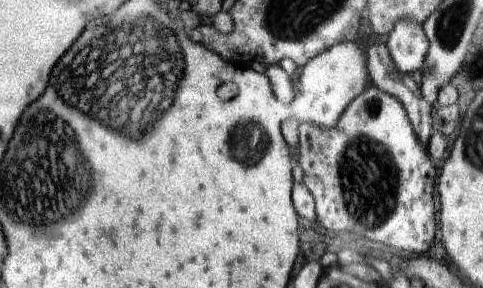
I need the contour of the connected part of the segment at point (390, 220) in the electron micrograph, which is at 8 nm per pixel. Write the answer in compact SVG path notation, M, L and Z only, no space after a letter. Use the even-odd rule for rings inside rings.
M376 85L368 86L359 94L347 107L346 110L340 115L336 124L329 129L322 129L320 127L310 126L308 123L302 123L298 127L299 141L297 143L298 156L295 158L303 170L304 184L310 190L315 202L315 220L320 222L329 232L354 232L357 236L362 237L362 241L367 239L374 240L374 242L382 242L390 248L396 250L406 250L406 252L416 252L416 254L427 254L432 246L432 242L436 237L436 225L434 222L434 185L436 184L436 170L435 166L431 163L428 152L421 147L421 142L418 142L416 133L410 124L404 105L394 96L380 90Z

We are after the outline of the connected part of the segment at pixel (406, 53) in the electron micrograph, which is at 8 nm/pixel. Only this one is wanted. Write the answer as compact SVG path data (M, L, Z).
M403 18L386 35L384 43L398 70L408 74L422 68L429 40L420 23Z

